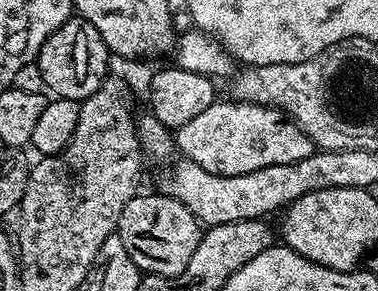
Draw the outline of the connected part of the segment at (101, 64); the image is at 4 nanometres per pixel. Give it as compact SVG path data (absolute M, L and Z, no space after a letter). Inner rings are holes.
M71 18L43 42L35 62L39 66L39 74L43 74L46 89L50 93L53 91L54 97L80 102L95 94L107 79L108 72L105 71L109 68L109 60L111 61L111 53L99 30L95 30L91 22Z

